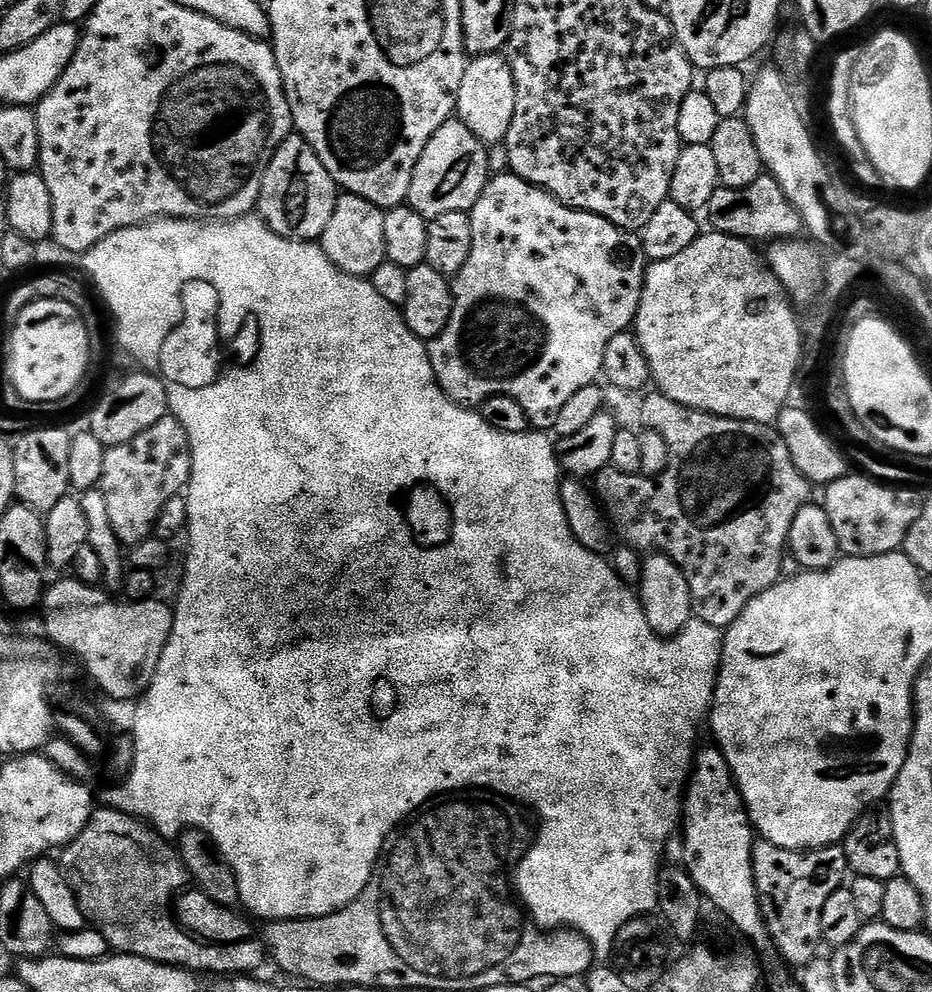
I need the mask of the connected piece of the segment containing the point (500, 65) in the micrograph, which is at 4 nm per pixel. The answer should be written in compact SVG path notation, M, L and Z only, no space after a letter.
M503 55L478 56L464 65L464 73L456 91L455 115L485 146L503 144L514 118L515 97L514 78Z

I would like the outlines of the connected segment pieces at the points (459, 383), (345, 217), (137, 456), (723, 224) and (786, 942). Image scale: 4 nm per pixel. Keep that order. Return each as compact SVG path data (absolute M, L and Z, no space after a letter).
M496 174L489 179L488 185L482 190L482 194L478 198L478 202L472 208L470 213L472 221L470 222L470 234L472 241L470 242L470 254L466 258L466 262L462 266L462 270L457 272L454 279L451 281L452 286L452 313L450 320L446 322L446 326L435 336L434 339L427 341L426 347L428 350L429 362L432 364L434 370L434 378L438 386L443 392L451 398L453 404L461 406L479 406L484 403L490 396L509 396L514 398L514 402L518 402L518 406L522 406L522 410L526 410L528 415L528 423L533 429L548 430L555 425L556 412L562 410L562 406L566 406L566 402L570 402L570 398L574 398L574 394L578 394L580 388L593 387L601 379L604 370L604 350L610 338L614 338L620 332L629 331L633 327L636 316L636 308L640 304L640 289L642 287L642 264L636 261L637 253L634 251L634 244L628 241L629 233L618 225L612 224L605 216L596 216L593 212L580 212L577 208L568 208L560 200L555 200L549 192L544 189L536 187L534 184L527 184L521 176L514 176L511 174Z
M337 195L334 214L330 214L330 222L326 222L326 230L318 241L332 265L351 276L368 278L378 266L385 264L384 213L385 209L374 206L374 202L366 202L366 198Z
M171 414L154 422L154 426L150 426L148 430L142 430L138 438L105 451L102 478L98 487L106 500L106 511L110 514L110 526L114 528L114 534L120 539L121 545L131 546L153 535L156 519L162 512L162 506L166 506L170 498L181 495L187 489L191 473L192 455L190 454L190 442L186 438L186 430L182 430L182 426Z
M761 174L750 186L745 188L726 188L718 186L706 209L708 215L707 227L714 232L721 232L727 236L739 236L741 240L757 242L779 242L799 237L802 232L800 216L792 203L782 194L782 188L774 177Z
M765 839L753 843L752 877L756 883L756 897L760 903L760 913L764 916L764 926L781 958L793 964L796 970L803 970L808 963L817 959L819 952L816 951L822 948L822 906L826 906L826 898L830 898L830 894L845 887L849 872L846 854L840 846L792 852Z

